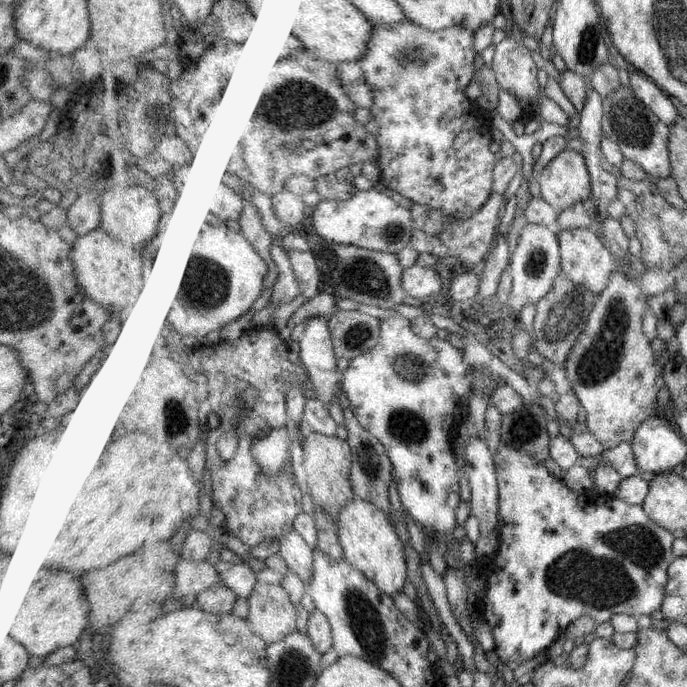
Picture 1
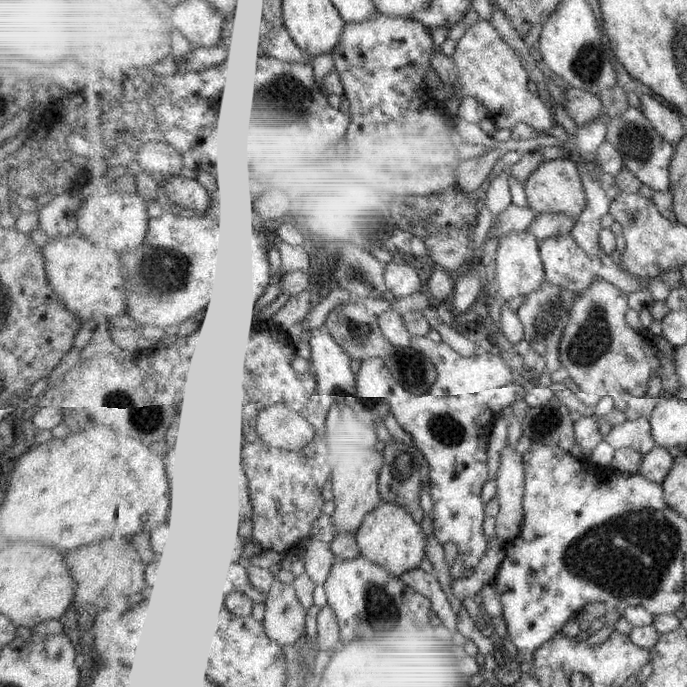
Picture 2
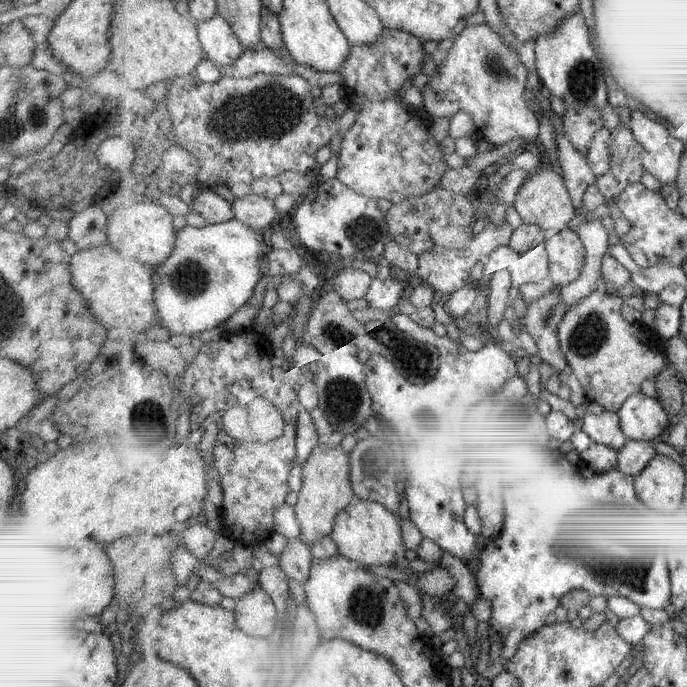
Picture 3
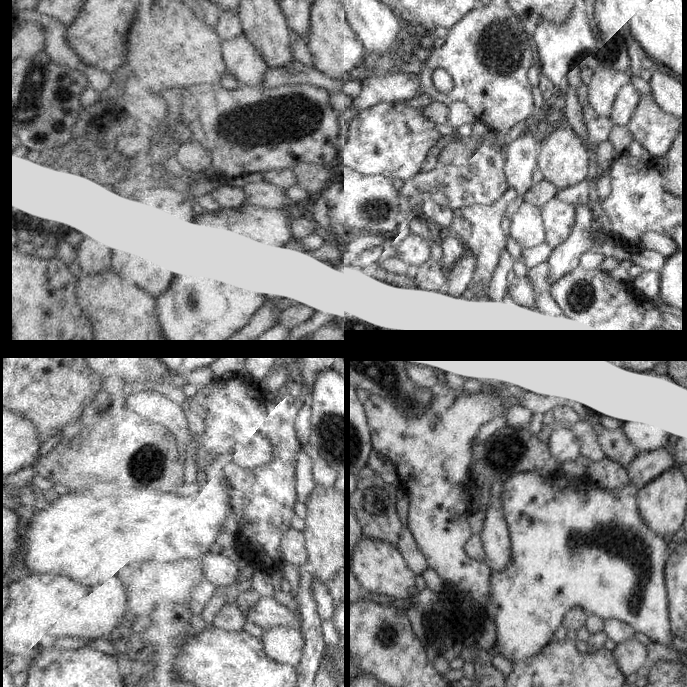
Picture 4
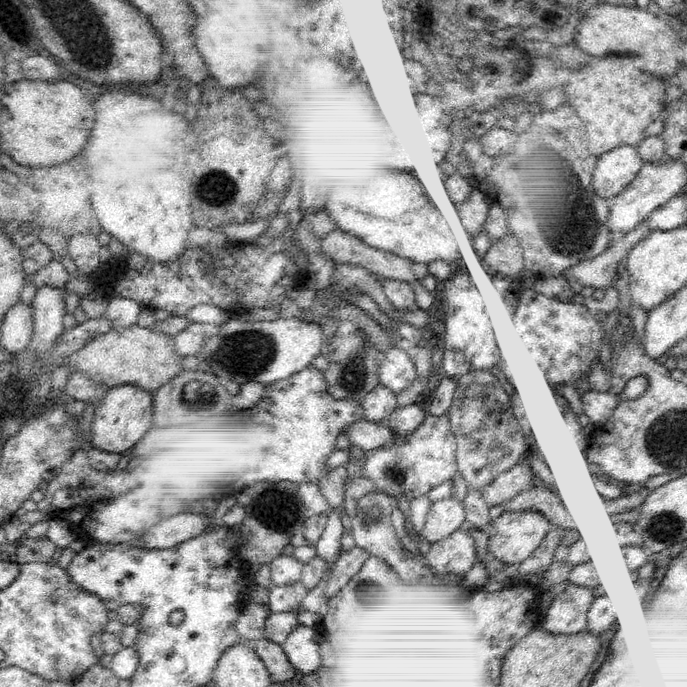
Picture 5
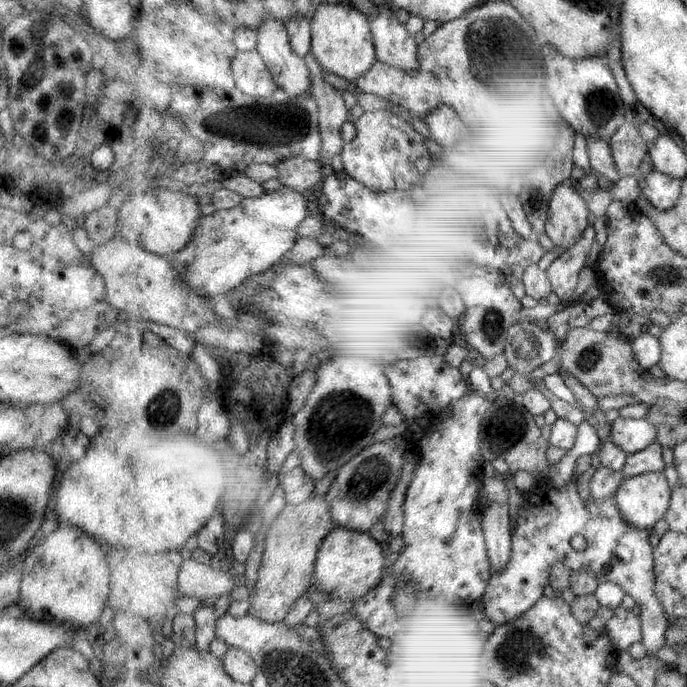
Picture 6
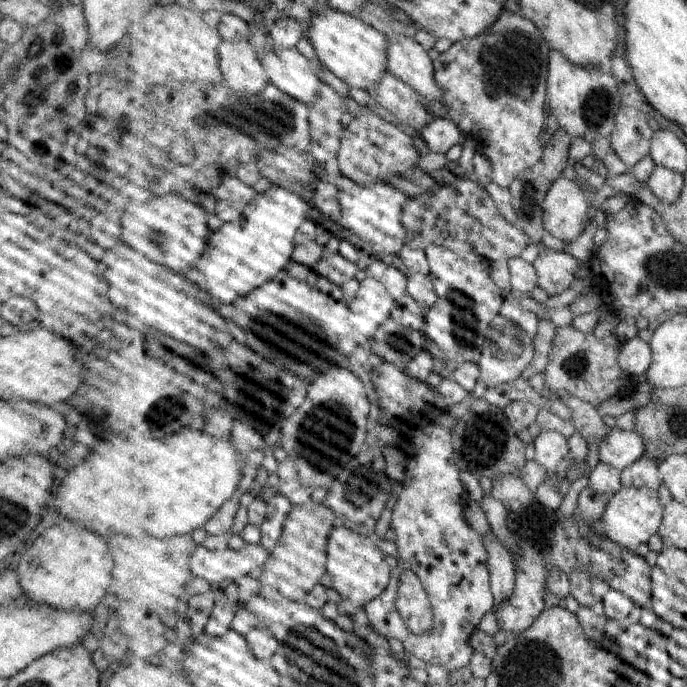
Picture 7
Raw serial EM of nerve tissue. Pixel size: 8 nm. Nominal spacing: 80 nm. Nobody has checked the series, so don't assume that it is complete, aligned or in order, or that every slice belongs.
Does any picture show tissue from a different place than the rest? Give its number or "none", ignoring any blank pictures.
none

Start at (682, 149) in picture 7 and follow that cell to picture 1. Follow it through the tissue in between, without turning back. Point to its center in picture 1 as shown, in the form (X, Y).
(649, 91)

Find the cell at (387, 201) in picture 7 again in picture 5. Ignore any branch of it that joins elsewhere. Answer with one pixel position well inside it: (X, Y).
(472, 308)

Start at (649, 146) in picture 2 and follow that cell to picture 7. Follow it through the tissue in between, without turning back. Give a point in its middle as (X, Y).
(667, 183)

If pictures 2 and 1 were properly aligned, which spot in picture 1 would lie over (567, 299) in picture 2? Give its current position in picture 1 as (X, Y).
(583, 305)

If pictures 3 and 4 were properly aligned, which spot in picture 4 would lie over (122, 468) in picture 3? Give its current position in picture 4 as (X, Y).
(121, 509)

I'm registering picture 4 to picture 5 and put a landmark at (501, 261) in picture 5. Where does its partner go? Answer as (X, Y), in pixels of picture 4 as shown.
(312, 180)

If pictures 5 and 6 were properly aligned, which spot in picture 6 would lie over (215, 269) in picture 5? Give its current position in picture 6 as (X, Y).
(238, 425)

